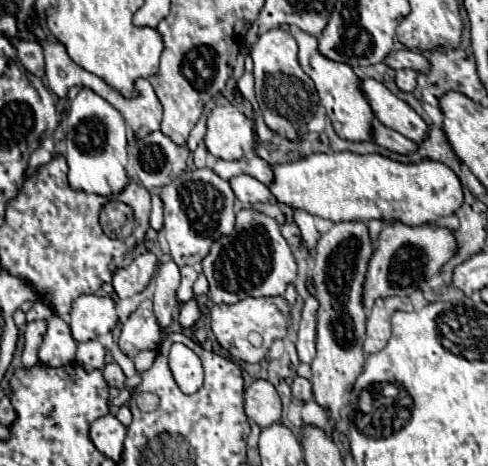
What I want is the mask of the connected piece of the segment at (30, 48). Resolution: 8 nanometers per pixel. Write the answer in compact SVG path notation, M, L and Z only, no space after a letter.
M19 40L17 42L17 52L19 52L19 60L21 64L35 76L45 76L45 60L43 60L43 52L41 52L41 44L37 44L35 40Z

